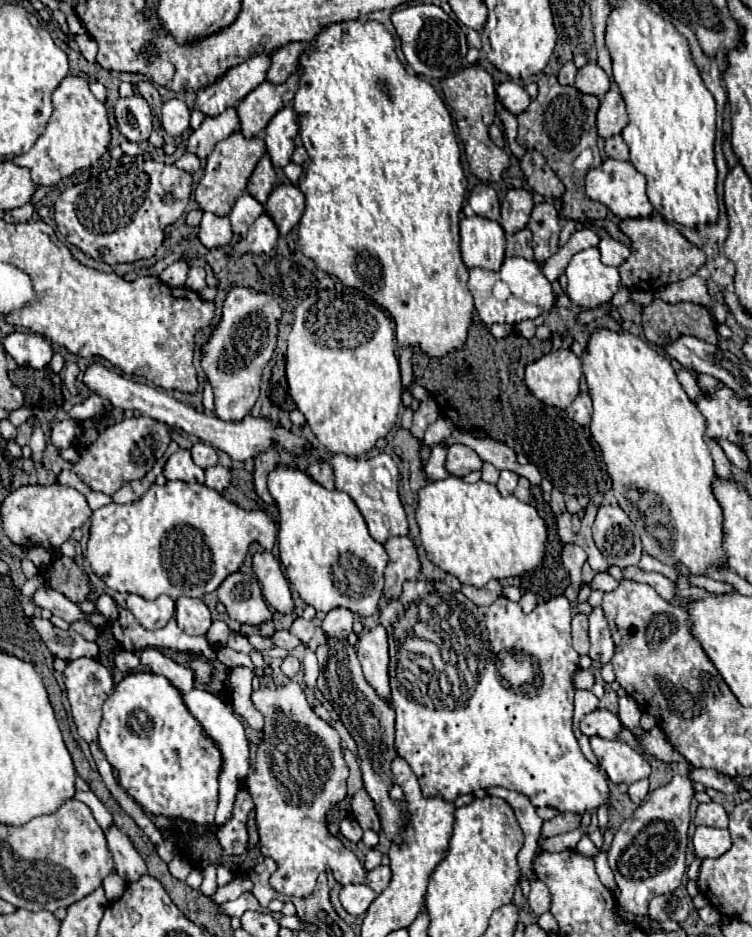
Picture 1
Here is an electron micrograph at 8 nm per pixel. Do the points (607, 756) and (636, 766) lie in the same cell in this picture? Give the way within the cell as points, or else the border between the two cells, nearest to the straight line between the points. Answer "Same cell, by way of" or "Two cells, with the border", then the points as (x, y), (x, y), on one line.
Same cell, by way of (622, 761)

